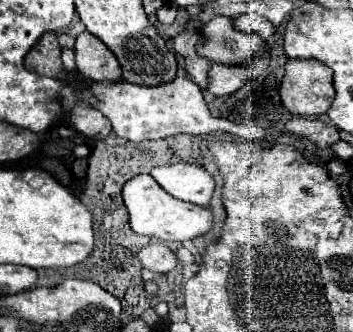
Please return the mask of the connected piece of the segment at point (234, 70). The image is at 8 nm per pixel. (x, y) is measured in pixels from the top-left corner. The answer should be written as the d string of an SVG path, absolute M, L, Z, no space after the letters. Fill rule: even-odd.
M211 65L209 69L209 85L207 91L215 97L231 95L241 85L247 83L251 69L247 67L225 67L225 65Z

